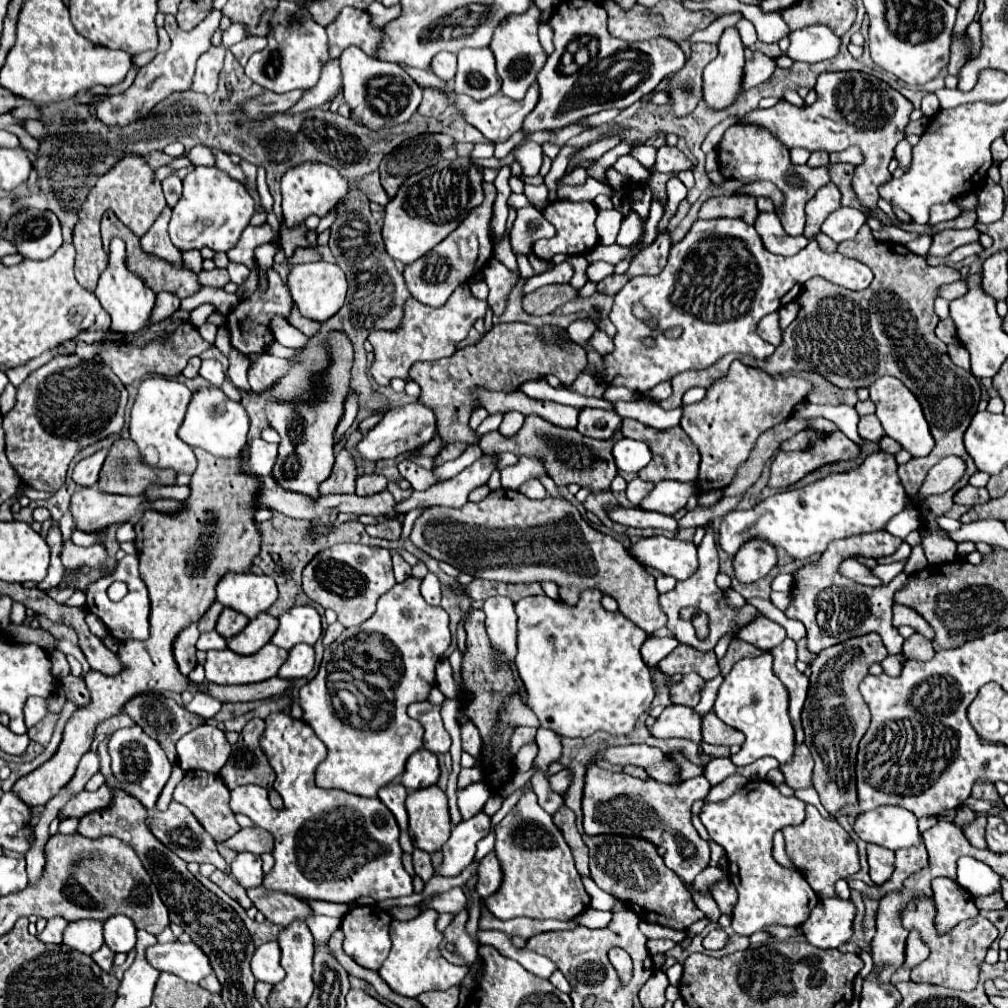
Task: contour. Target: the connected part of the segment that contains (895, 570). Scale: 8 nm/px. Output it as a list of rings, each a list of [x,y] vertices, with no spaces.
[[[906,559],[904,561],[896,561],[896,563],[888,563],[888,565],[876,565],[874,569],[874,575],[878,575],[884,583],[890,583],[906,565]]]

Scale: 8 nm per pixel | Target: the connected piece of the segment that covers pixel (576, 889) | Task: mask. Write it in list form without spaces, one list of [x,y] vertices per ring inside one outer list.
[[[528,791],[518,805],[496,825],[496,855],[502,863],[504,881],[498,893],[484,899],[486,909],[498,919],[532,917],[570,921],[584,913],[590,897],[584,891],[574,857],[552,817],[538,805],[534,791]]]

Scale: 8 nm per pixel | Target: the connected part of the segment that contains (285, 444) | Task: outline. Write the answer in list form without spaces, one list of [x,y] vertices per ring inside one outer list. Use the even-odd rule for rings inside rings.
[[[332,333],[330,343],[332,343],[334,361],[332,361],[332,365],[328,367],[328,371],[320,379],[320,387],[322,387],[320,389],[320,401],[316,401],[312,405],[306,405],[306,403],[276,403],[276,401],[268,399],[268,403],[266,403],[268,421],[280,433],[280,437],[282,437],[282,443],[278,447],[278,459],[276,459],[274,469],[272,469],[272,477],[274,477],[274,481],[282,489],[302,493],[302,495],[306,495],[310,499],[318,499],[320,497],[318,487],[320,487],[322,481],[326,481],[330,477],[332,463],[334,463],[334,429],[336,429],[338,421],[344,415],[344,399],[348,395],[348,383],[350,383],[352,345],[350,345],[350,341],[346,341],[346,335],[342,335],[342,333]]]

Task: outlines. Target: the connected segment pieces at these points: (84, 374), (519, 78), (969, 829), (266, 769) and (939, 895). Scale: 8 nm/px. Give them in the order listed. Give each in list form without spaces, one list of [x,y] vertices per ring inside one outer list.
[[[58,355],[18,387],[14,409],[4,415],[6,455],[22,481],[38,491],[58,491],[70,461],[82,447],[112,437],[124,427],[128,391],[110,367]]]
[[[536,5],[530,7],[526,15],[512,15],[502,23],[502,27],[498,27],[498,31],[494,31],[494,39],[490,45],[496,57],[498,75],[502,79],[502,93],[514,101],[520,101],[526,95],[528,87],[536,81],[538,71],[546,63],[546,53],[542,51],[542,45],[538,41],[538,21],[536,21],[538,15],[540,9]]]
[[[978,813],[974,821],[962,825],[962,831],[964,831],[966,839],[970,841],[970,845],[974,845],[974,847],[978,847],[978,849],[986,849],[986,839],[984,839],[986,817],[984,817],[982,813]]]
[[[260,717],[248,721],[246,727],[242,729],[238,743],[232,747],[228,763],[220,771],[228,789],[236,789],[238,785],[248,785],[248,783],[272,787],[274,771],[260,747],[260,737],[264,729],[266,723]]]
[[[942,877],[934,879],[932,891],[934,891],[934,909],[936,909],[934,925],[940,935],[948,933],[960,921],[978,915],[972,895],[964,891],[956,881]]]

